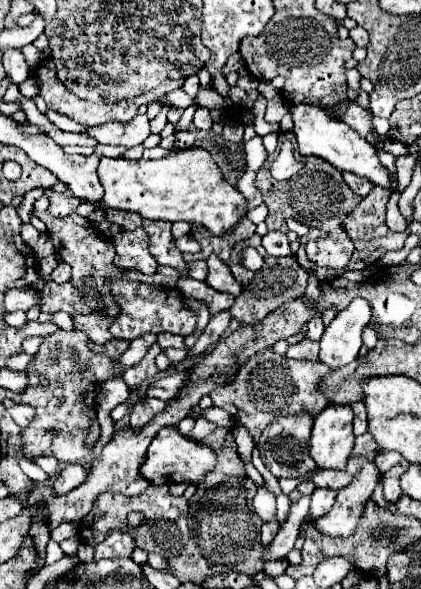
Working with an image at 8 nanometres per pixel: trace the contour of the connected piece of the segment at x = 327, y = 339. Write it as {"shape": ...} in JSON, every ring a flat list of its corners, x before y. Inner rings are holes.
{"shape":[[365,298,351,300,351,304,333,318,321,336,321,362,333,370,351,364,363,346,361,334,369,320,369,302]]}

